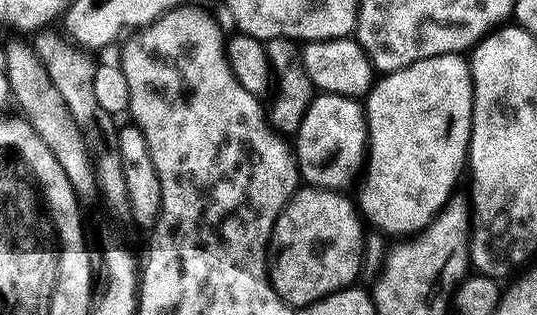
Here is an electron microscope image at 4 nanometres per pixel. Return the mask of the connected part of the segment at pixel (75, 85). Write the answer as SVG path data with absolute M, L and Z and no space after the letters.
M49 26L37 31L34 36L36 53L46 66L50 80L54 82L54 86L58 86L58 92L62 94L62 98L85 133L92 135L93 132L100 140L115 141L118 136L117 121L106 110L102 110L102 106L98 106L98 98L94 95L97 57L92 57L95 55L88 48L73 42L63 31L55 32L54 29L55 27Z

